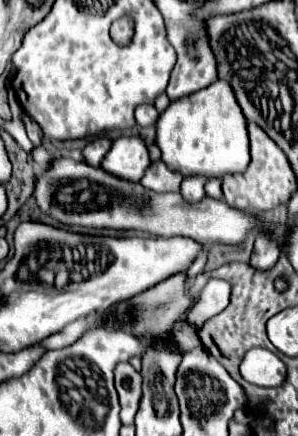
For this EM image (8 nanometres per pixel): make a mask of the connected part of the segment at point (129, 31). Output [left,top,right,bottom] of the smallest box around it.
[111,17,135,45]

